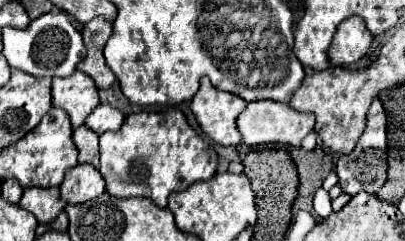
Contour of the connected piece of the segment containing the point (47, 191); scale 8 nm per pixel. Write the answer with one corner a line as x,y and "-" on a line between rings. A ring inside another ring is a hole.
27,187
19,205
31,211
39,223
51,223
65,207
65,201
59,197
59,187

